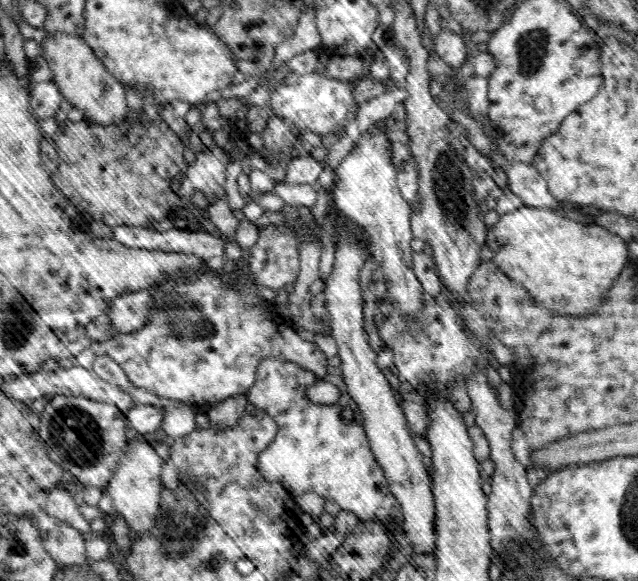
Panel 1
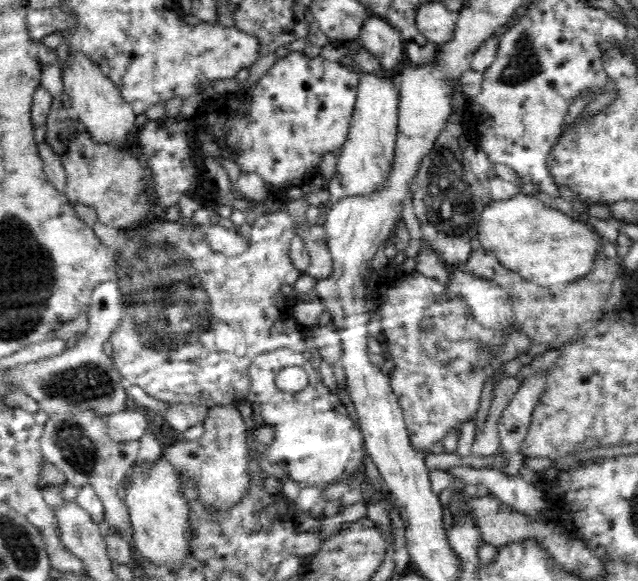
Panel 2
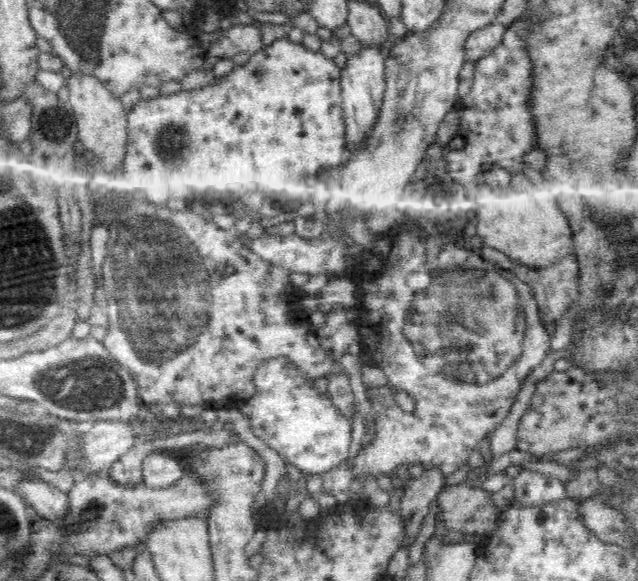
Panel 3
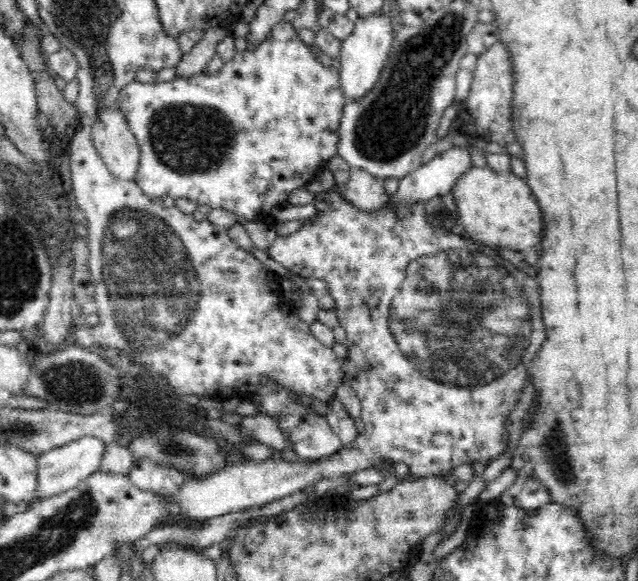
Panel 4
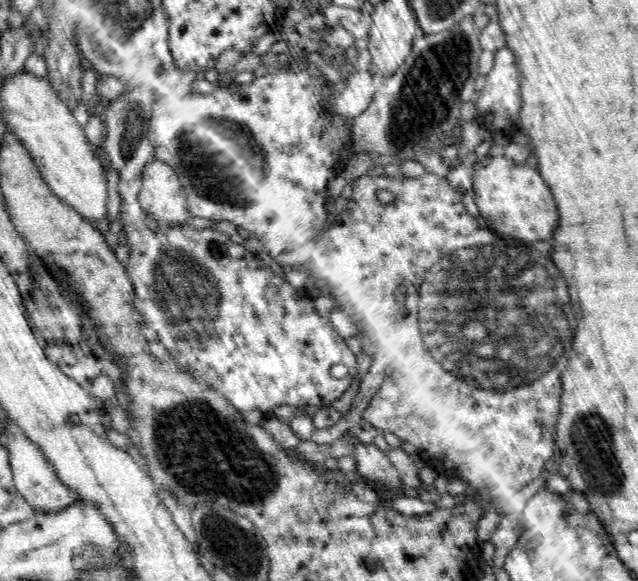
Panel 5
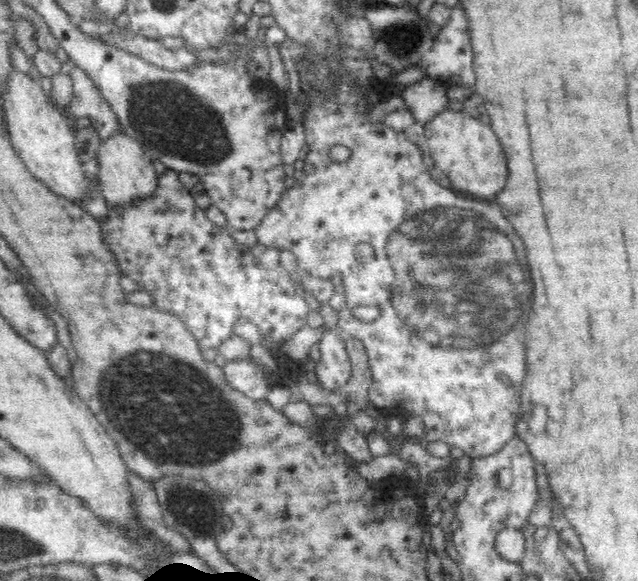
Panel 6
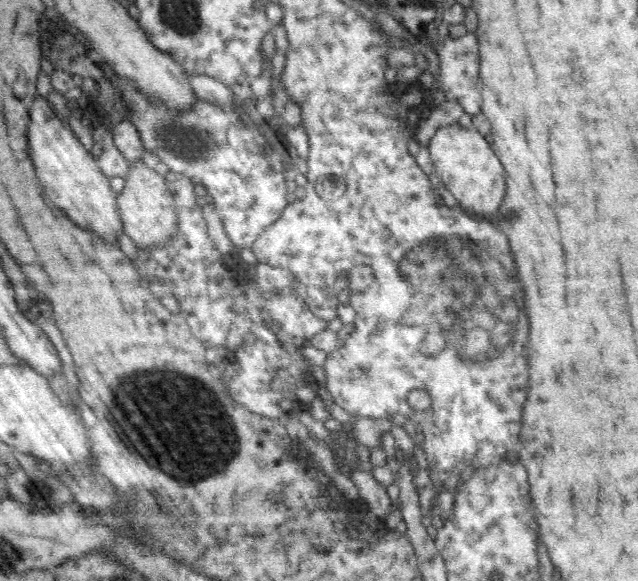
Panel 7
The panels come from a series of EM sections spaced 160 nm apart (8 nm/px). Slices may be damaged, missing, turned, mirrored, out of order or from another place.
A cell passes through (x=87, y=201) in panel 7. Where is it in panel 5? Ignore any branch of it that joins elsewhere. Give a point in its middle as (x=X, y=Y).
(x=71, y=167)

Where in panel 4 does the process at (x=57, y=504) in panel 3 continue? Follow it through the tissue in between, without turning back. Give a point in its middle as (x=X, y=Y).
(x=4, y=469)

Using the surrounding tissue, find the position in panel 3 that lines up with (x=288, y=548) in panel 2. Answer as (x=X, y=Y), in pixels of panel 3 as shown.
(x=294, y=548)

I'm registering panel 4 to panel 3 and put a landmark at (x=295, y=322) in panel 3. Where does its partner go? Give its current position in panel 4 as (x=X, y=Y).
(x=289, y=322)

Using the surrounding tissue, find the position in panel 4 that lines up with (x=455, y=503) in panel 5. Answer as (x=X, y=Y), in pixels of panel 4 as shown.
(x=403, y=486)

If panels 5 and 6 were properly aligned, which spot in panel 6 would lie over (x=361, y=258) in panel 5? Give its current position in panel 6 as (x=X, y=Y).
(x=325, y=225)

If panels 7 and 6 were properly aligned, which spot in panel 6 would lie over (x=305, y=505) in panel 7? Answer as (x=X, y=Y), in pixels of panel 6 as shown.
(x=311, y=483)

